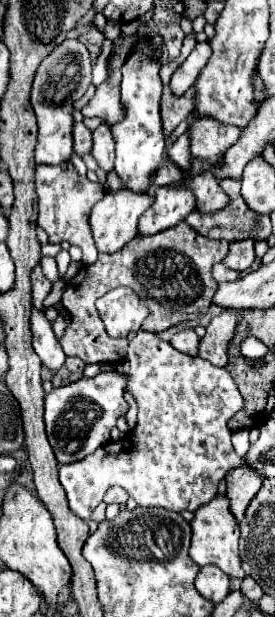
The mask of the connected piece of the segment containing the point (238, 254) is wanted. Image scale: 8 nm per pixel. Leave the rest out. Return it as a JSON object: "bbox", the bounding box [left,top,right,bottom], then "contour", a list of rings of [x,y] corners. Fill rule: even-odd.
{"bbox":[224,240,256,272],"contour":[[[240,240],[240,242],[230,244],[230,252],[228,252],[224,264],[228,268],[246,272],[252,266],[254,258],[256,258],[254,256],[254,240]]]}

